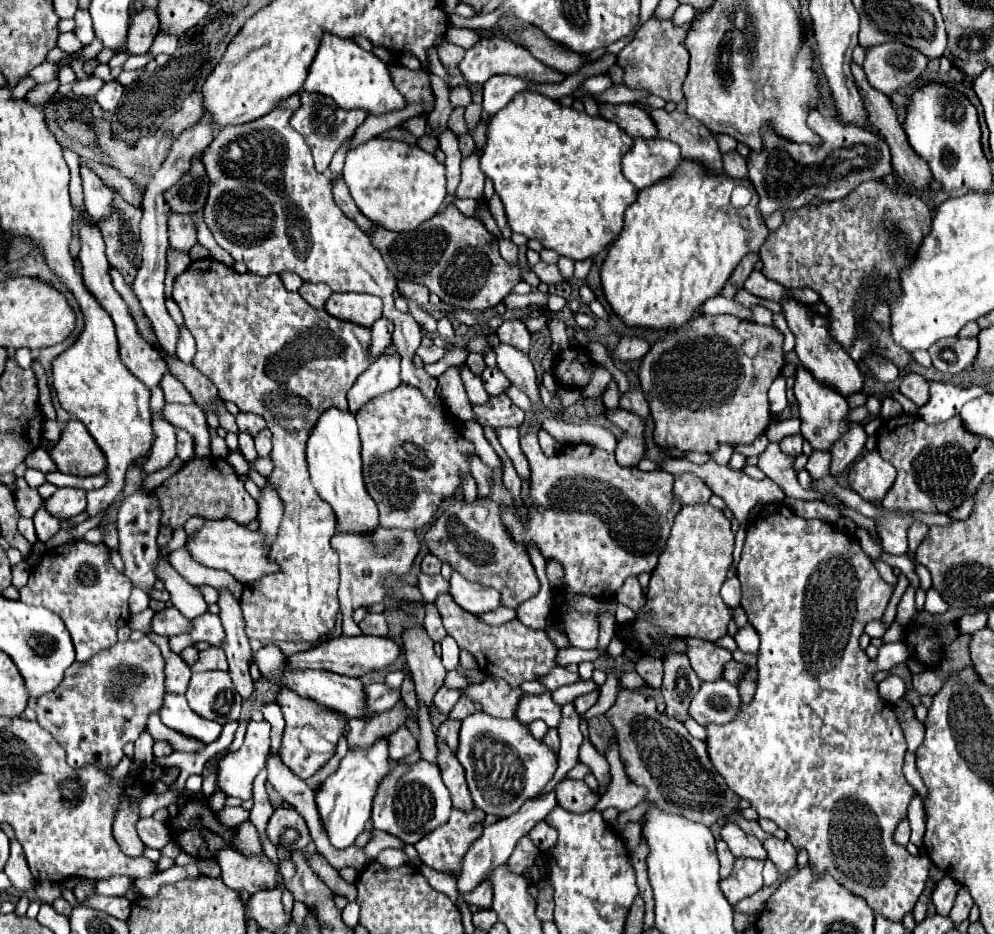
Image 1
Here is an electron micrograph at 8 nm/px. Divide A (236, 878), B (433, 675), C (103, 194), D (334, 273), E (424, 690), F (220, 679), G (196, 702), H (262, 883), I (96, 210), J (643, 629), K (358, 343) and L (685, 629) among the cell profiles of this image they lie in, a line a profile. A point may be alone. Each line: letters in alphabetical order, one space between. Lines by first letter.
A H
B E
C I
D
F G
J L
K

